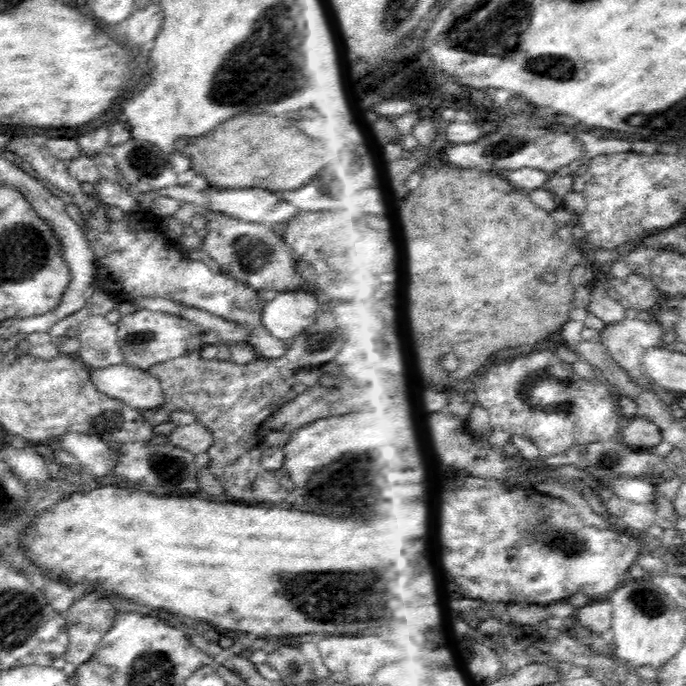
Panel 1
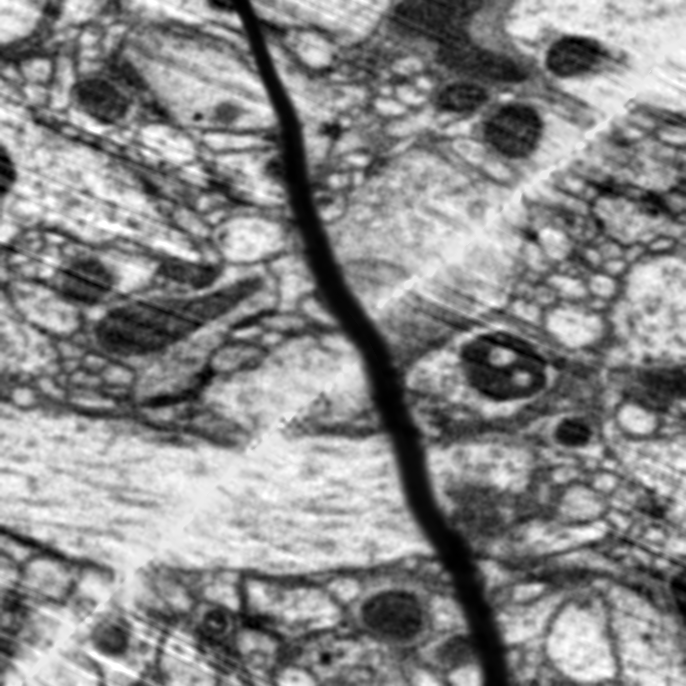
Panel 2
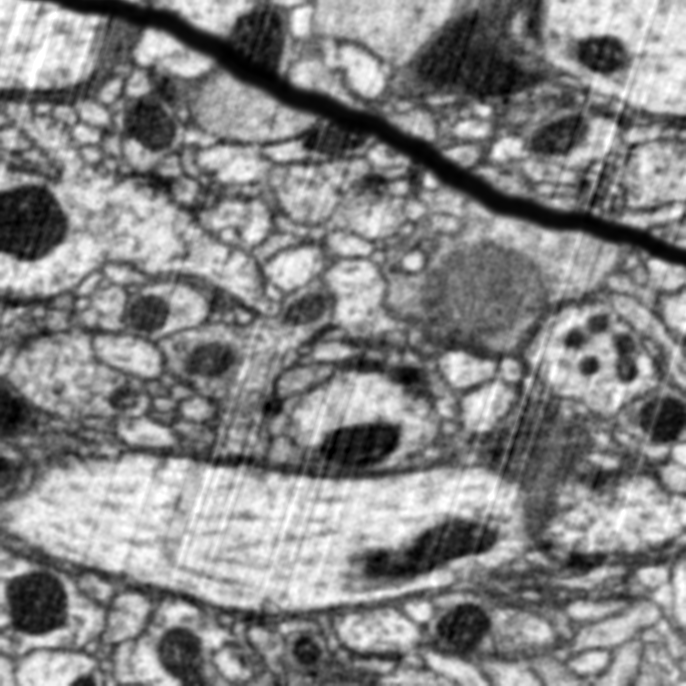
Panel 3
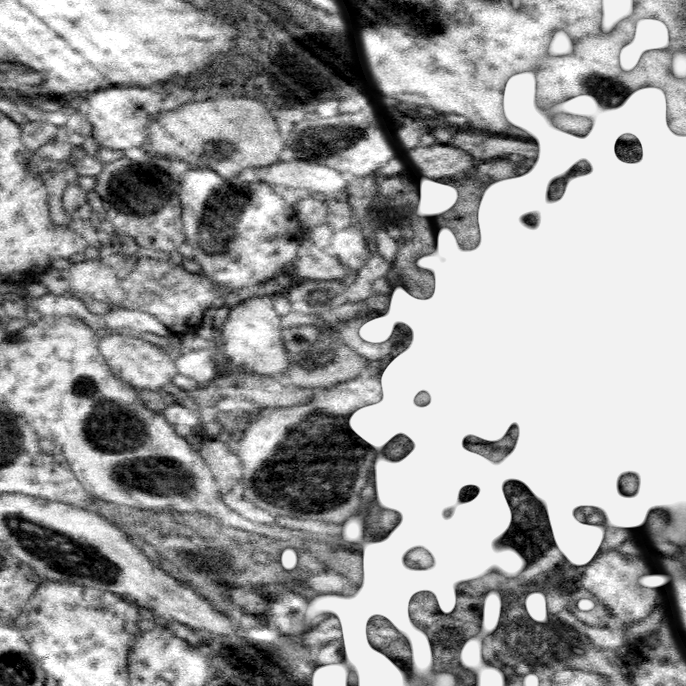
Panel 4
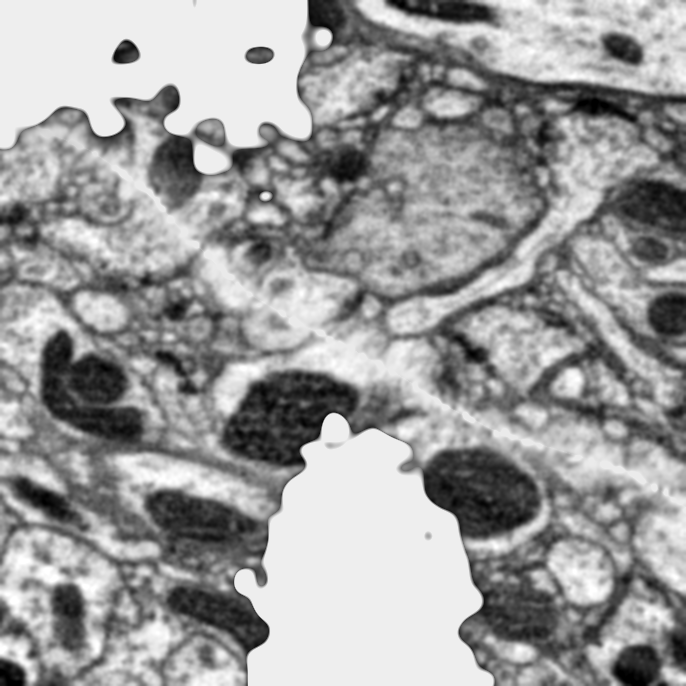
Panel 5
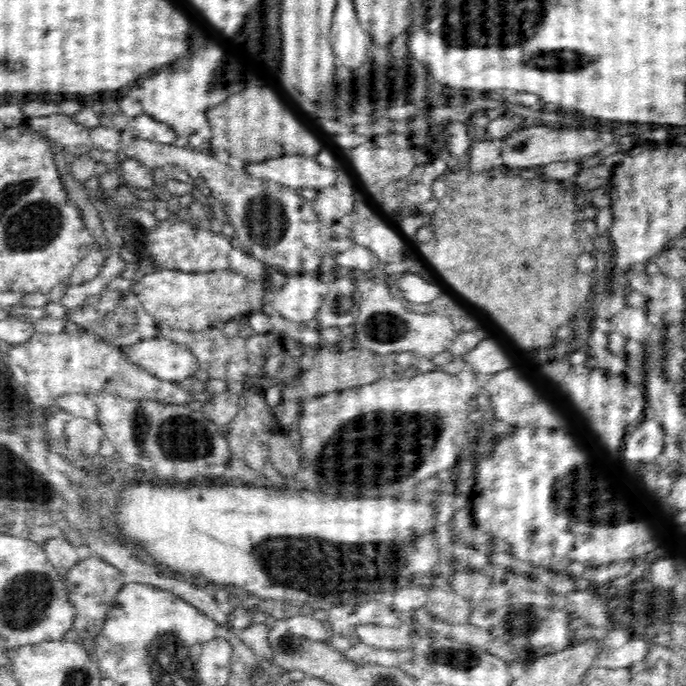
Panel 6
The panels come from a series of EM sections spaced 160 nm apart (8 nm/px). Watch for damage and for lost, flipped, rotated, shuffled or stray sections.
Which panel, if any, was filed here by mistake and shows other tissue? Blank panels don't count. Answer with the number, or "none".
none

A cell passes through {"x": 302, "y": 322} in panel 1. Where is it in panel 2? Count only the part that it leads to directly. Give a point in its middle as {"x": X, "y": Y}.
{"x": 245, "y": 238}

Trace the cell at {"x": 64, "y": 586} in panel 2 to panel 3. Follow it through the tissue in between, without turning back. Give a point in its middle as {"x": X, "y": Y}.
{"x": 128, "y": 615}

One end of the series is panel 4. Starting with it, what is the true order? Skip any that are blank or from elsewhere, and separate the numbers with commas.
4, 5, 6, 1, 3, 2

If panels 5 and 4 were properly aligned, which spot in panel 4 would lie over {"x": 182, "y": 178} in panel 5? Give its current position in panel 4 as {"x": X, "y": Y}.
{"x": 221, "y": 229}

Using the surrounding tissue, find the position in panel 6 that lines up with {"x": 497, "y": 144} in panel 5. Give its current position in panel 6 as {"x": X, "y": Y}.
{"x": 563, "y": 192}

